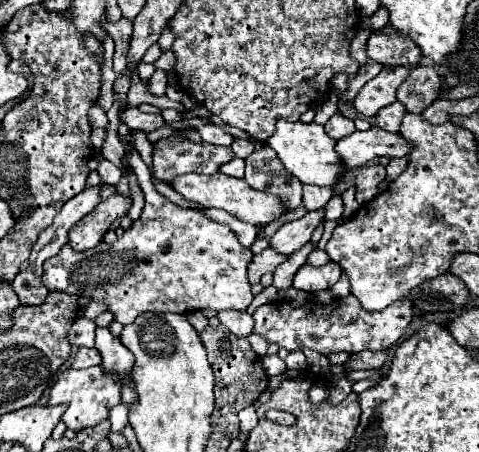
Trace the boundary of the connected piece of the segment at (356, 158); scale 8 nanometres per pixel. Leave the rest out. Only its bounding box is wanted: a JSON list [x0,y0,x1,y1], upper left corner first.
[336,127,410,171]

